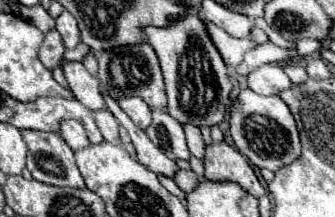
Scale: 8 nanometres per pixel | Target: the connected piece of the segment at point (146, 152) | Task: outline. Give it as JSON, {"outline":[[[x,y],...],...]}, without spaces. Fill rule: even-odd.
{"outline":[[[105,95],[105,103],[107,103],[107,109],[117,117],[117,121],[127,129],[135,149],[137,149],[137,155],[139,155],[139,163],[143,163],[147,169],[151,169],[153,173],[157,175],[165,175],[165,177],[173,177],[179,167],[175,161],[167,159],[167,155],[163,155],[153,143],[151,139],[145,135],[145,131],[141,131],[139,127],[135,127],[135,123],[131,123],[131,119],[123,113],[123,109],[117,105],[115,99],[111,99],[109,95]]]}

